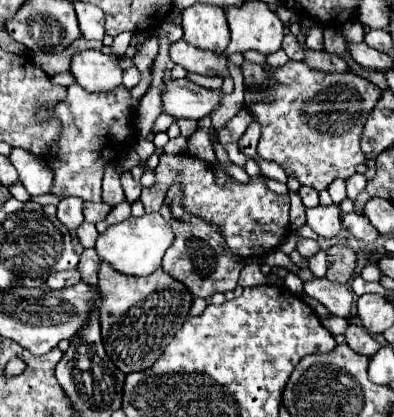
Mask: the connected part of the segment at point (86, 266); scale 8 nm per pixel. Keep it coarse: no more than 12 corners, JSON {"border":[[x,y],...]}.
{"border":[[94,248],[80,255],[81,281],[95,287],[99,257]]}

